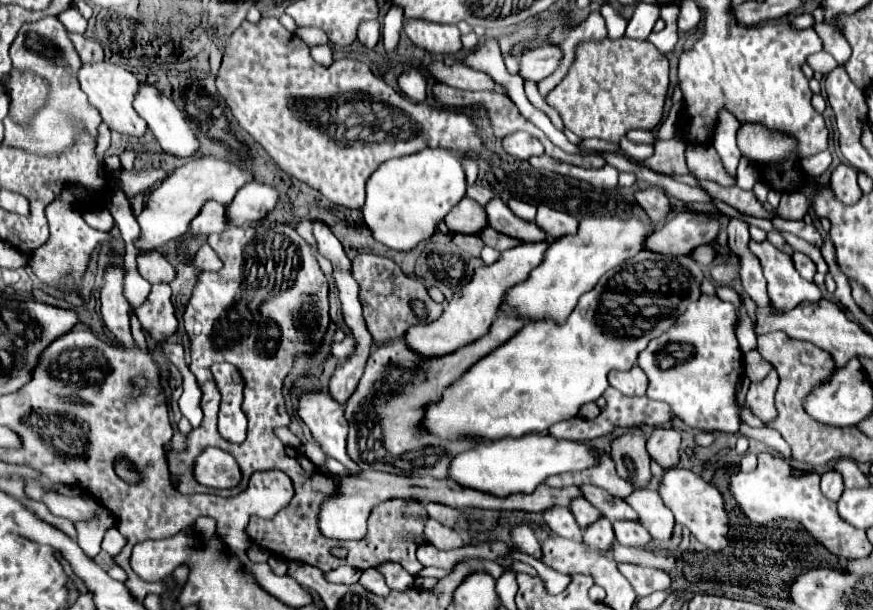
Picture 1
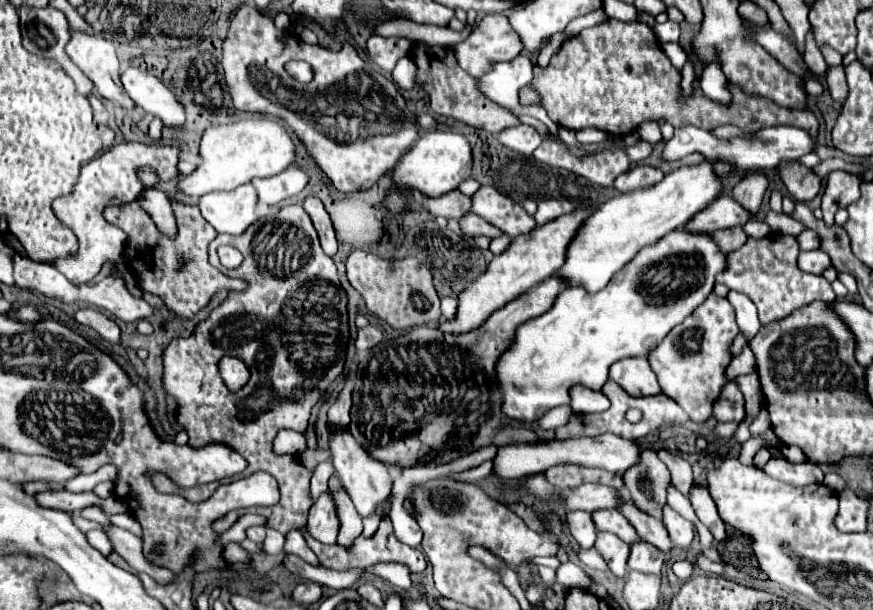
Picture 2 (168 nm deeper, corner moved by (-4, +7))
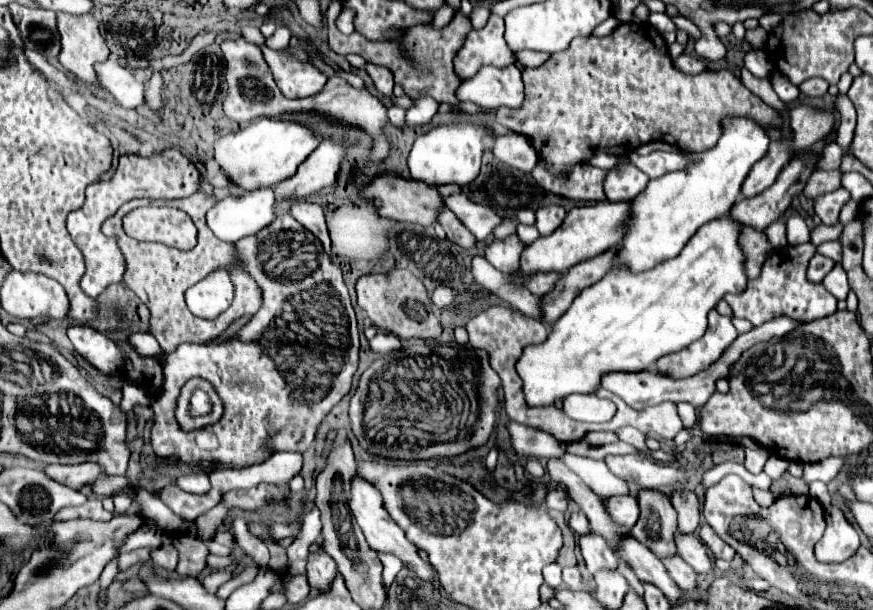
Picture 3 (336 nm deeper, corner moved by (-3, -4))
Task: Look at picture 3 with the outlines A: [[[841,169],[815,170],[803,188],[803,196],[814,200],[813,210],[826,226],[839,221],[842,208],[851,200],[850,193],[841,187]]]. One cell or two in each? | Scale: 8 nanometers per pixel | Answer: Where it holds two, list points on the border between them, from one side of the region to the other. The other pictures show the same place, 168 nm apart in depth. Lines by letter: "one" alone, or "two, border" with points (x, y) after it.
A: two, border (840, 187), (816, 196), (813, 199)

